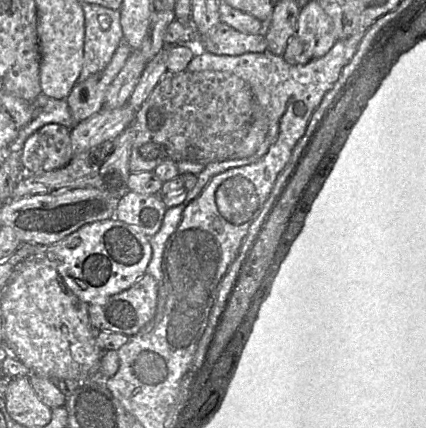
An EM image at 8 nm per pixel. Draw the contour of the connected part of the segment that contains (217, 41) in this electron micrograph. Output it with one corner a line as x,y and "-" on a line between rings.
218,23
199,40
207,52
216,55
238,56
268,50
265,36
242,33
225,23

